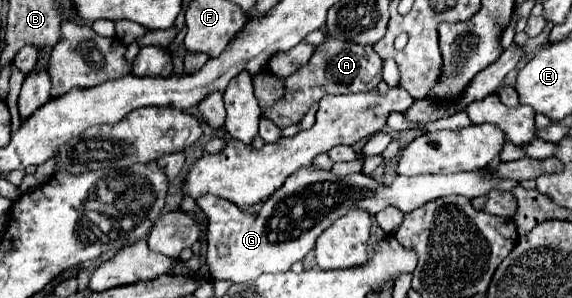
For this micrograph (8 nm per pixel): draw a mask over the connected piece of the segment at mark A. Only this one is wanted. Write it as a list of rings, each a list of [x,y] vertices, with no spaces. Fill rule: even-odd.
[[[326,37],[326,43],[316,49],[310,63],[304,69],[298,69],[294,75],[286,77],[286,93],[282,101],[274,107],[264,109],[264,117],[274,121],[278,127],[290,127],[298,123],[314,101],[320,101],[324,95],[344,95],[344,93],[364,93],[376,89],[382,81],[382,59],[374,53],[370,45],[354,45],[348,41],[334,41]]]

